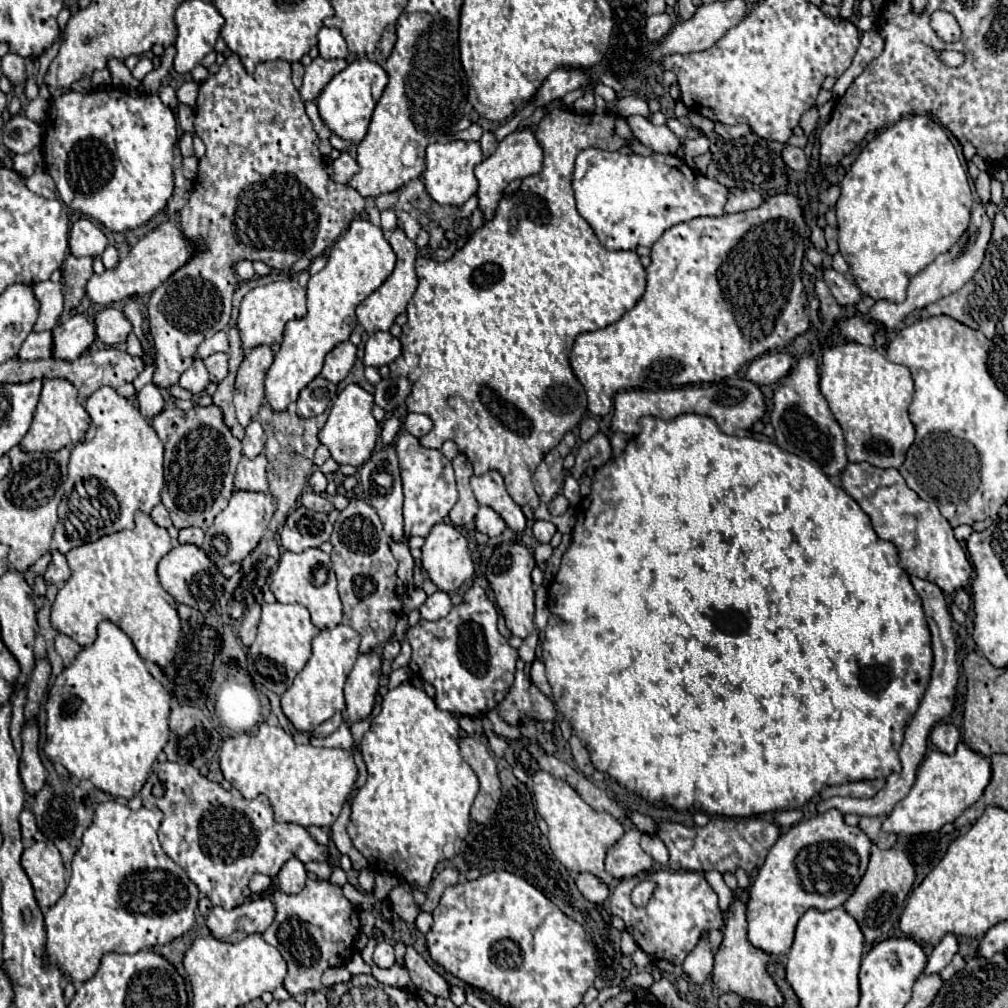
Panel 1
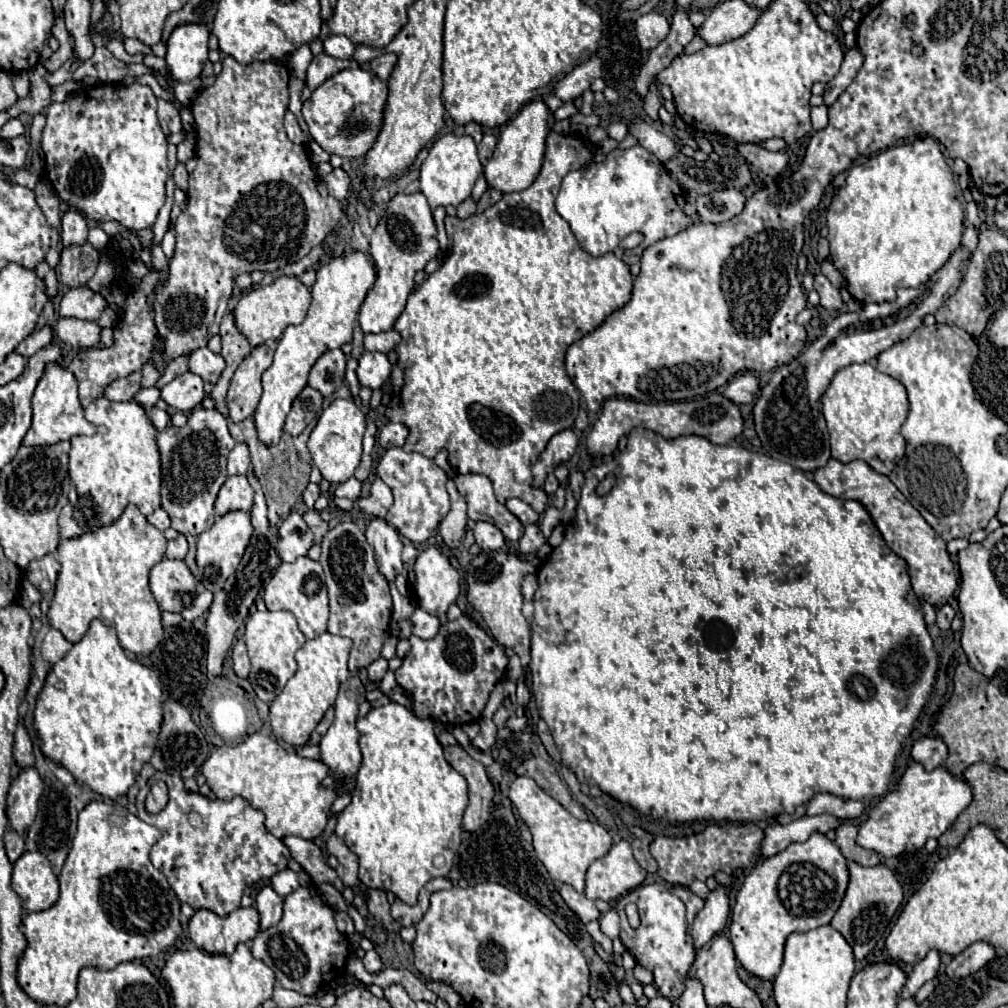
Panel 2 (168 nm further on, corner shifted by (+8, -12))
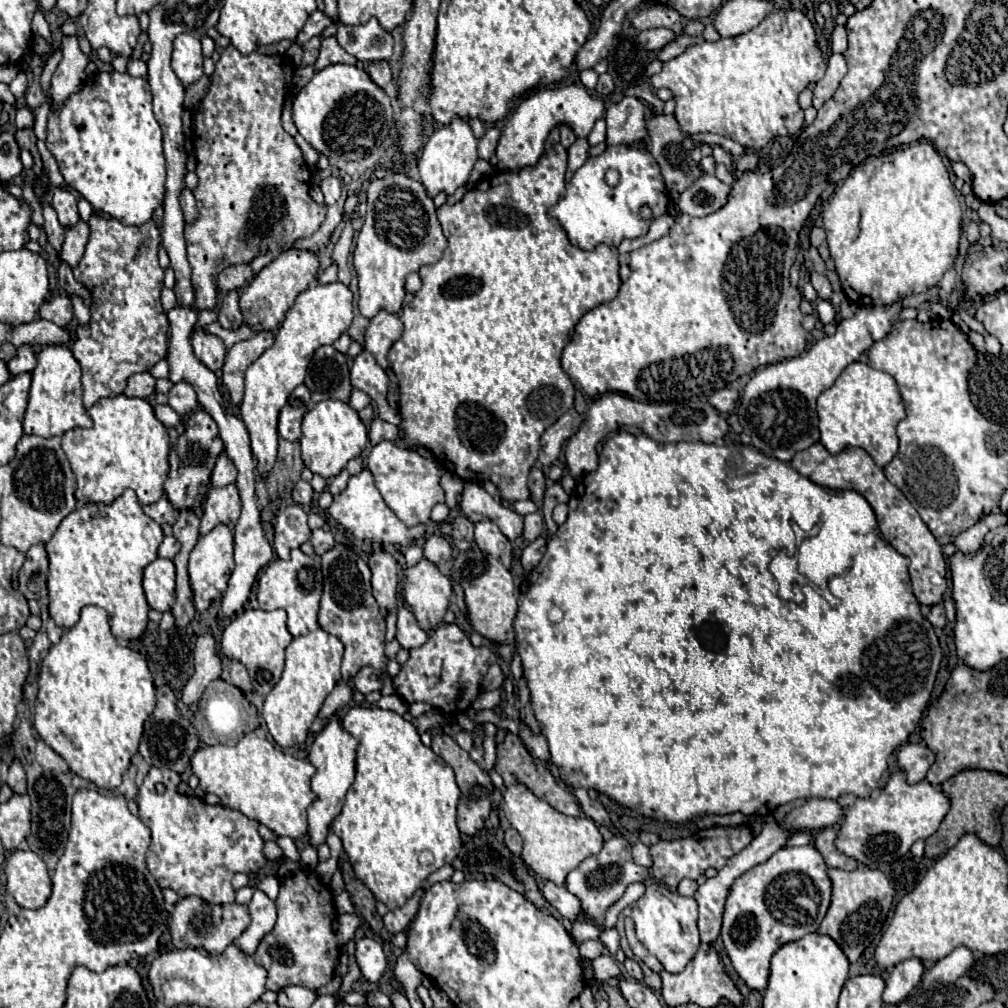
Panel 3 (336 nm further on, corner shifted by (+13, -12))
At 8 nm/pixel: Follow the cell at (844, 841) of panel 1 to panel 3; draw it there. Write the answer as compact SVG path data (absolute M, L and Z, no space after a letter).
M814 844L800 846L800 848L784 846L768 862L754 866L732 884L728 900L726 900L726 910L724 910L722 940L724 940L724 948L732 960L734 970L750 988L754 990L766 988L768 976L770 976L770 958L782 944L790 940L798 940L818 930L820 922L824 920L830 908L830 898L832 898L832 880L826 870L828 870L826 860L816 850Z

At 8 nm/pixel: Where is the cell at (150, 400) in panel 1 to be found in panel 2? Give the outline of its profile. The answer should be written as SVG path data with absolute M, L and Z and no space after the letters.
M153 406L153 408L149 410L149 420L153 422L153 426L155 426L157 430L165 430L167 424L171 422L171 414L169 414L167 410L161 410L161 408Z

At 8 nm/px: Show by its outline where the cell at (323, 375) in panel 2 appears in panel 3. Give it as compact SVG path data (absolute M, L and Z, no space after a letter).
M320 346L308 366L304 384L310 392L322 392L328 398L348 402L348 396L352 392L348 358L334 346Z

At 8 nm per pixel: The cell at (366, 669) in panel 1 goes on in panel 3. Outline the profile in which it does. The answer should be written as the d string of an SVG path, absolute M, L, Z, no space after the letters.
M334 714L330 722L324 726L324 730L314 738L308 760L316 768L316 774L312 778L312 790L318 796L318 800L308 808L308 834L310 834L310 844L318 846L326 840L330 822L340 814L340 808L344 804L348 788L354 784L356 776L356 750L358 750L358 740L350 736L340 722L340 716Z

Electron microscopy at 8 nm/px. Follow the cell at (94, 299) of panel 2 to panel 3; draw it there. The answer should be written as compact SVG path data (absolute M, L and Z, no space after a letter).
M56 296L50 302L46 300L40 306L40 318L44 320L52 320L58 326L66 326L68 322L72 322L74 318L74 310L72 310L72 300L68 296Z

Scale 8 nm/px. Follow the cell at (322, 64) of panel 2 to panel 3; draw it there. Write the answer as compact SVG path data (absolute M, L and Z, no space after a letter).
M330 36L320 46L320 54L318 54L318 60L314 64L314 70L318 72L330 64L358 64L358 60L354 56L350 56L348 52L344 52L340 48L340 44L336 44L336 38Z

